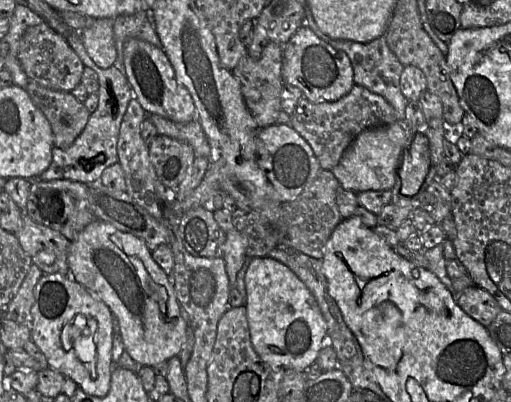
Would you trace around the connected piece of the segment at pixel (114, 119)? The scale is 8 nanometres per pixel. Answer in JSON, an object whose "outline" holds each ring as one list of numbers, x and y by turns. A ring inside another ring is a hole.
{"outline":[[71,31,64,37,84,66,91,68,98,76,98,107,90,114,88,123,74,143,66,149,54,146,52,149,52,161,49,167,37,179,29,180,51,181,67,179,87,185,99,183,104,169,119,162,117,142,120,126,128,104,135,96,123,71,114,65,110,68,102,69,94,63,83,45,80,32]]}

